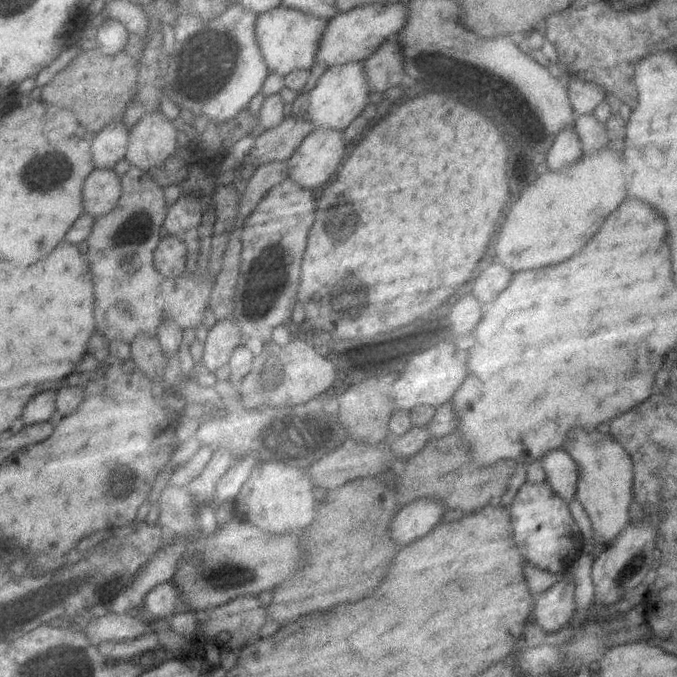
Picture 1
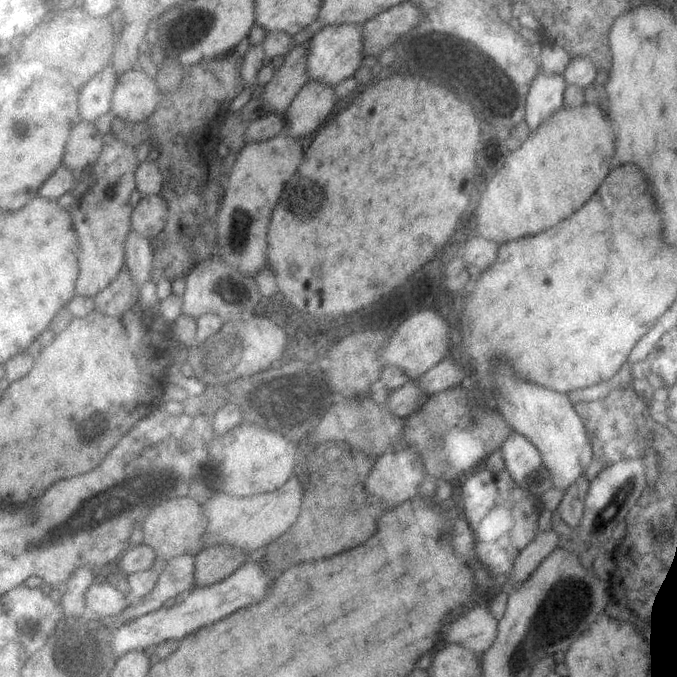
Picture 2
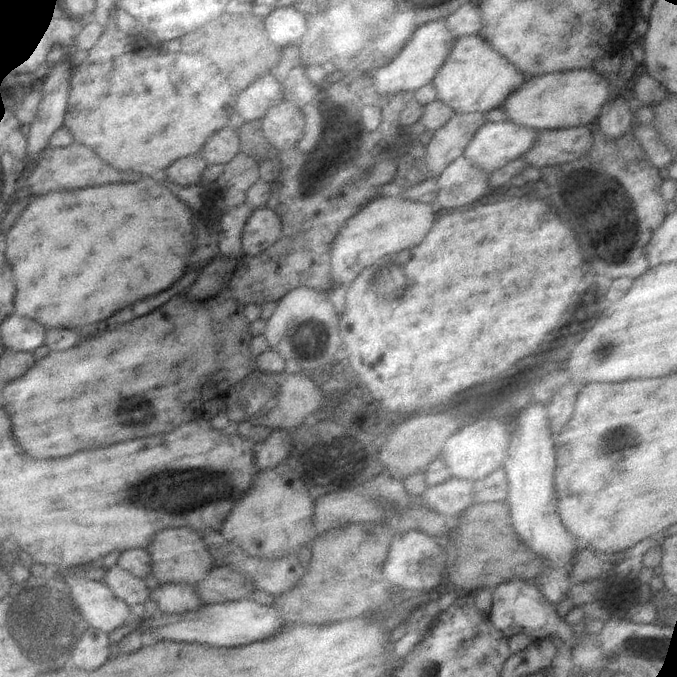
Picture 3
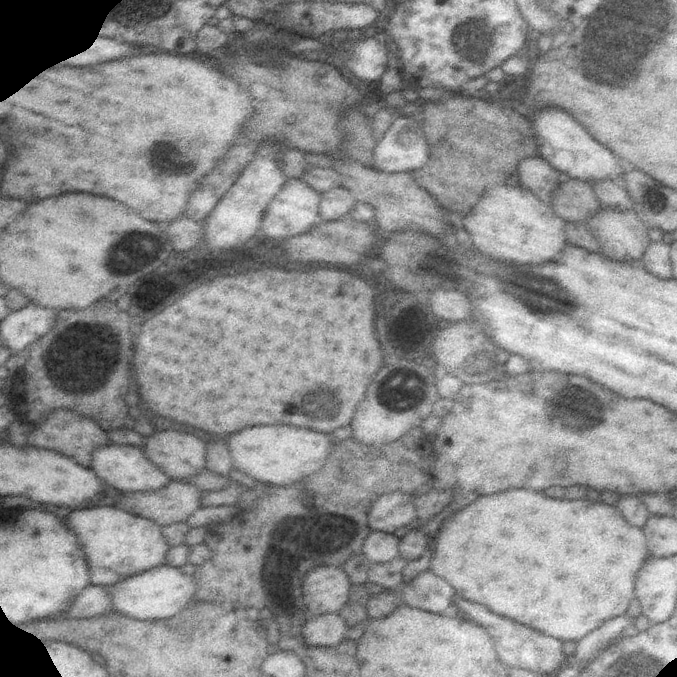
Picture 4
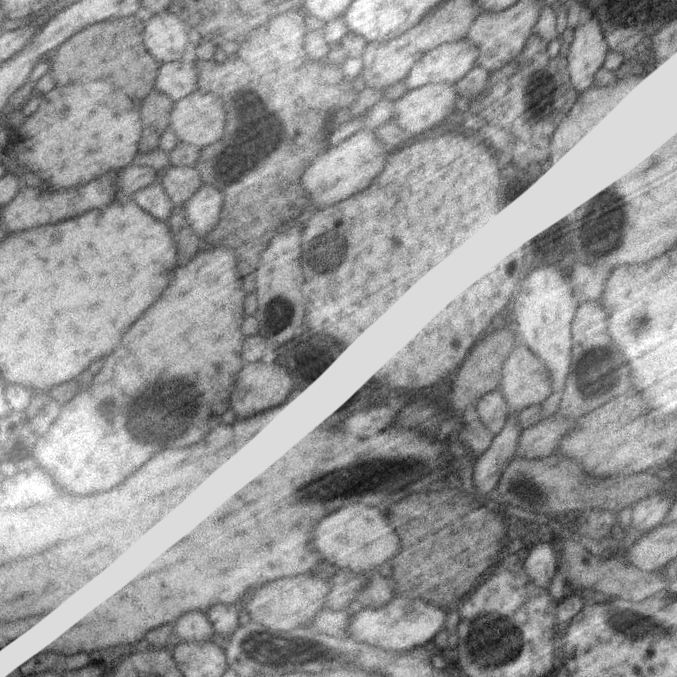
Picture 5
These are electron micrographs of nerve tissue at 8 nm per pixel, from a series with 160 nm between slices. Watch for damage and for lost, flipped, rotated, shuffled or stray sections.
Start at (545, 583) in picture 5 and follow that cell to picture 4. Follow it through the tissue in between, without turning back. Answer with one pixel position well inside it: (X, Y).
(368, 59)

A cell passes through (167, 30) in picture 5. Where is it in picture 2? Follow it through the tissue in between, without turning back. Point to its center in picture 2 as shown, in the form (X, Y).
(100, 0)

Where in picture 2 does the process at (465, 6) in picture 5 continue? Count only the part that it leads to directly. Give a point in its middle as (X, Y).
(276, 95)

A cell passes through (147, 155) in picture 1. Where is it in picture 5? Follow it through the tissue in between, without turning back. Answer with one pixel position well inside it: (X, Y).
(198, 120)

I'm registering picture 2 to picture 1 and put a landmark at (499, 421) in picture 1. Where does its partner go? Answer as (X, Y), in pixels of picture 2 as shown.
(463, 398)

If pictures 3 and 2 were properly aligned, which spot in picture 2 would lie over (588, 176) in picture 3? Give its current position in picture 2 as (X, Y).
(448, 37)

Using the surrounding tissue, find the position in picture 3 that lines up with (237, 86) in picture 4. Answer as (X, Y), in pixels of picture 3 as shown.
(605, 530)

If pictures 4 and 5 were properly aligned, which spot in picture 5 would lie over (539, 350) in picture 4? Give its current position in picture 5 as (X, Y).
(212, 445)

